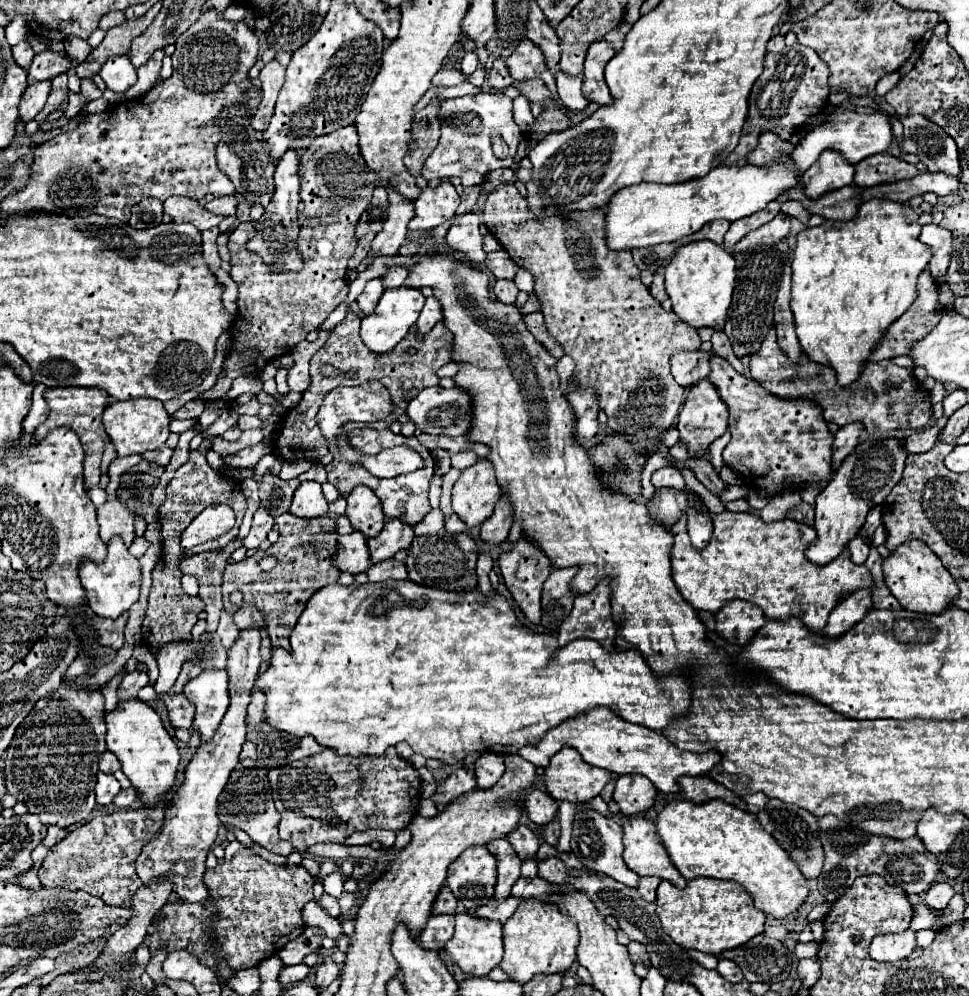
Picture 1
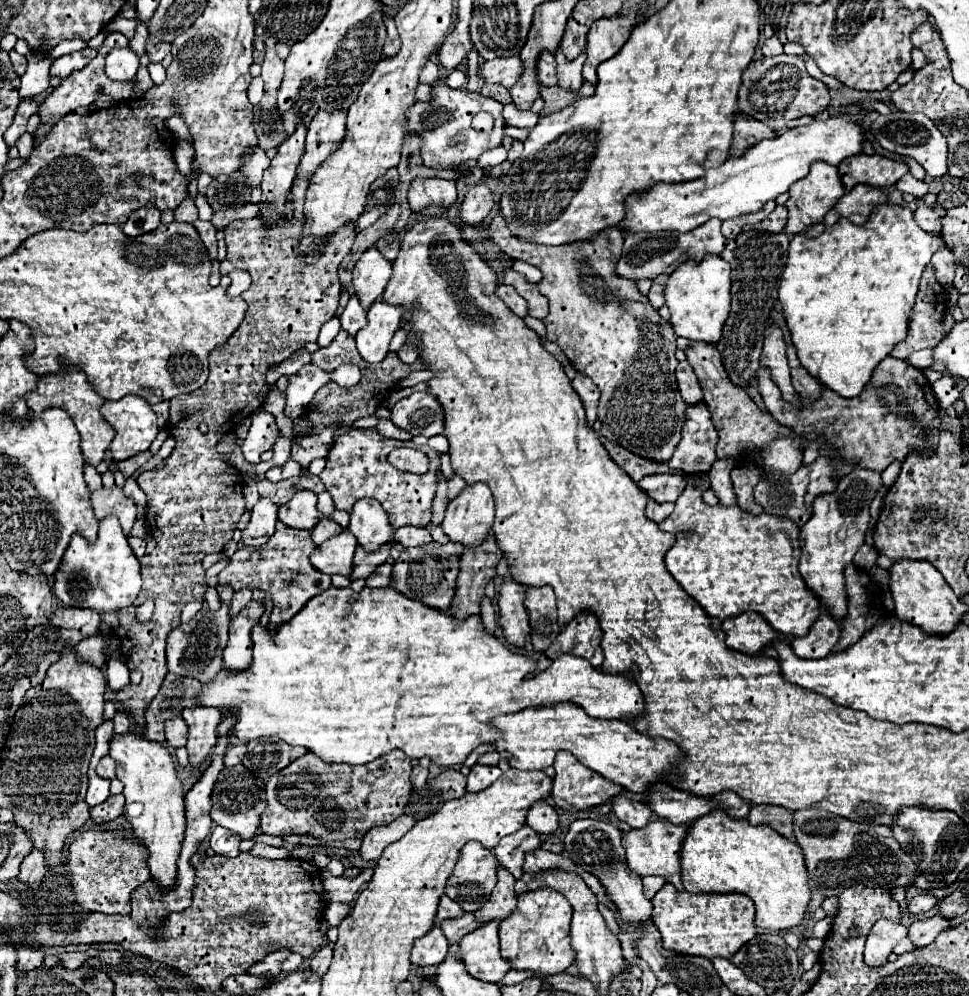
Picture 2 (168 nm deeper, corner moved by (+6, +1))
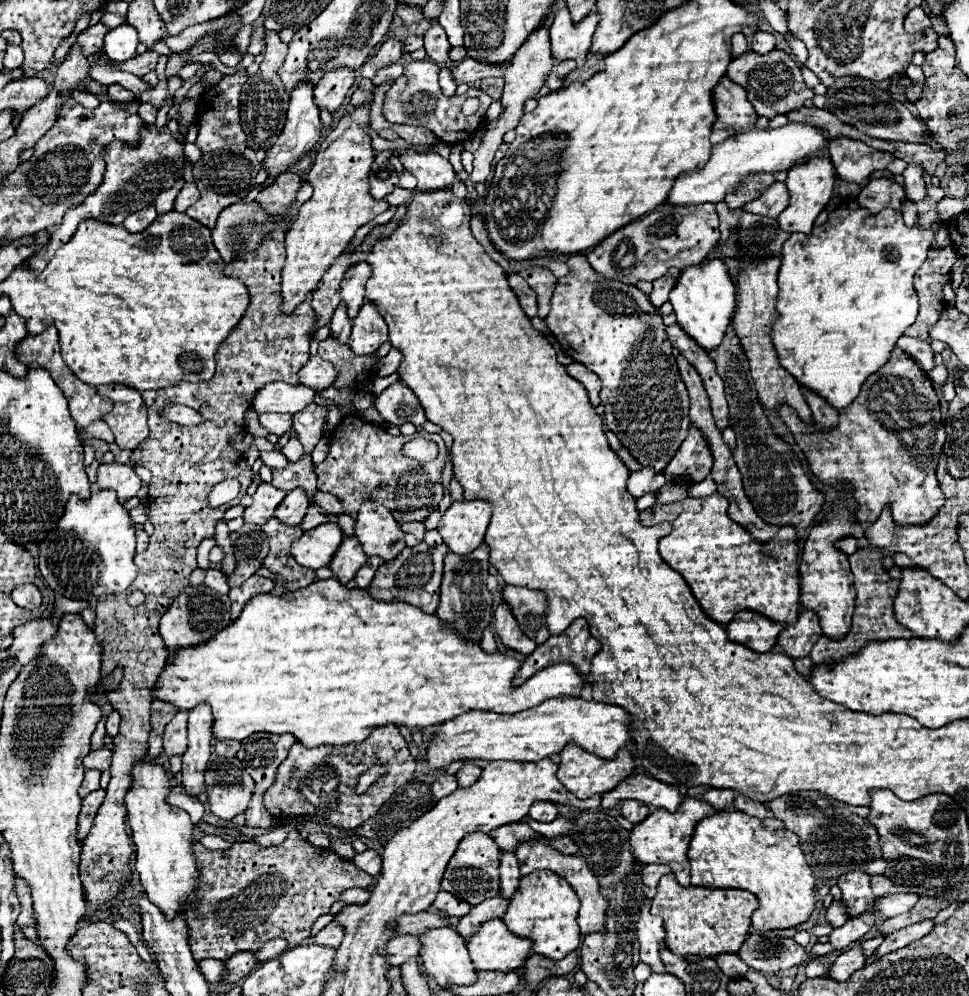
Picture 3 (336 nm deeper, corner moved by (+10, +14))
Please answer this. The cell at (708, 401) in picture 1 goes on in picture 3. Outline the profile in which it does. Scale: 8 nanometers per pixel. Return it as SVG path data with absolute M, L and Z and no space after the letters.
M690 424L690 432L686 440L680 444L678 452L672 456L670 464L666 466L668 480L690 480L700 482L704 480L712 470L714 458L710 456L710 446L706 444L706 438L702 436L702 430L698 430L694 424Z

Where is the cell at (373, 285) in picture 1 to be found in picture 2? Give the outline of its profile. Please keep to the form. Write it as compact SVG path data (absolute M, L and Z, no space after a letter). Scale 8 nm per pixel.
M354 295L350 297L348 305L344 307L344 311L340 315L340 321L342 321L342 329L352 337L366 325L366 311L358 305L358 297L354 297Z

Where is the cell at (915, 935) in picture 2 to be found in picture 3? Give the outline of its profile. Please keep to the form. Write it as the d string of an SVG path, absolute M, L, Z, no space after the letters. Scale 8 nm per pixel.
M920 920L920 922L916 922L916 924L910 924L910 926L902 928L902 930L898 930L898 932L888 934L888 936L884 938L882 946L876 950L876 958L884 956L884 954L888 954L888 952L894 952L894 950L898 950L898 948L902 948L902 946L908 946L910 942L914 942L914 940L926 936L932 928L934 928L934 920Z

